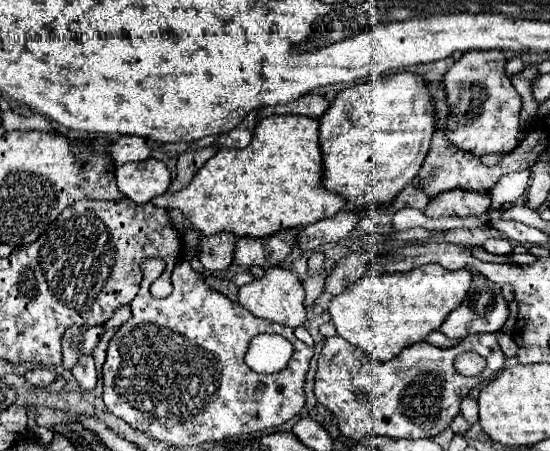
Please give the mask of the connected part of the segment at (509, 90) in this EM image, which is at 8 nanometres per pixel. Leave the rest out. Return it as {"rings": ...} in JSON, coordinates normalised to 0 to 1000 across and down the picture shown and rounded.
{"rings":[[[847,115],[807,164],[807,195],[818,231],[818,262],[811,279],[815,310],[858,341],[920,341],[945,315],[945,208],[931,195],[916,164],[920,129],[913,115]]]}

